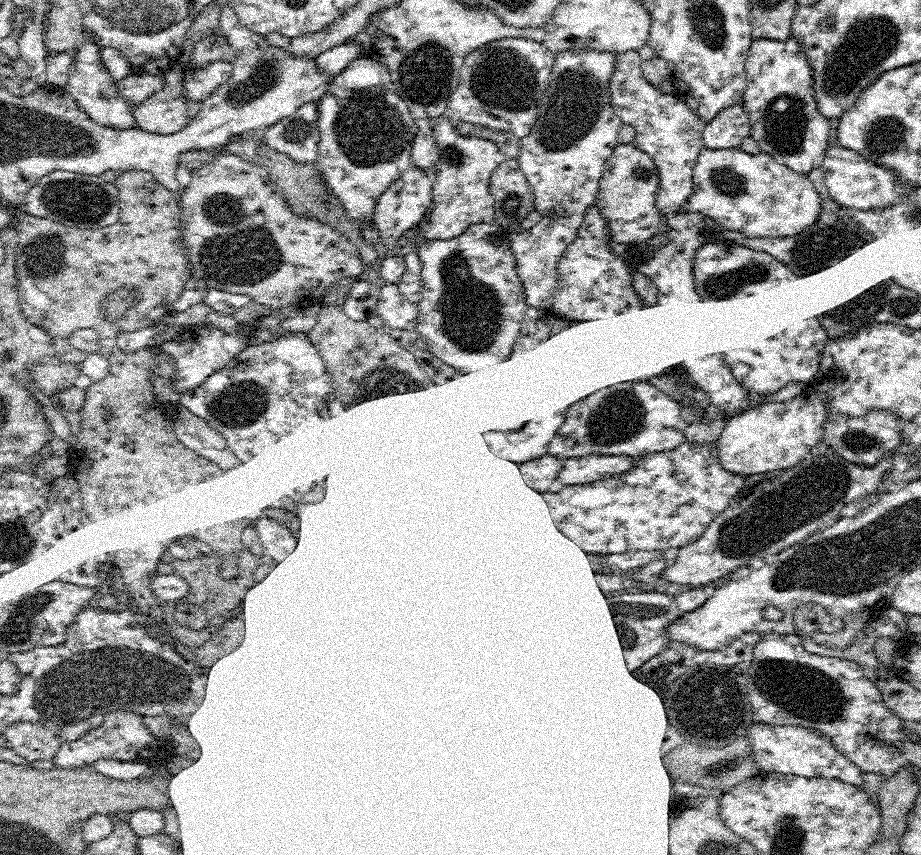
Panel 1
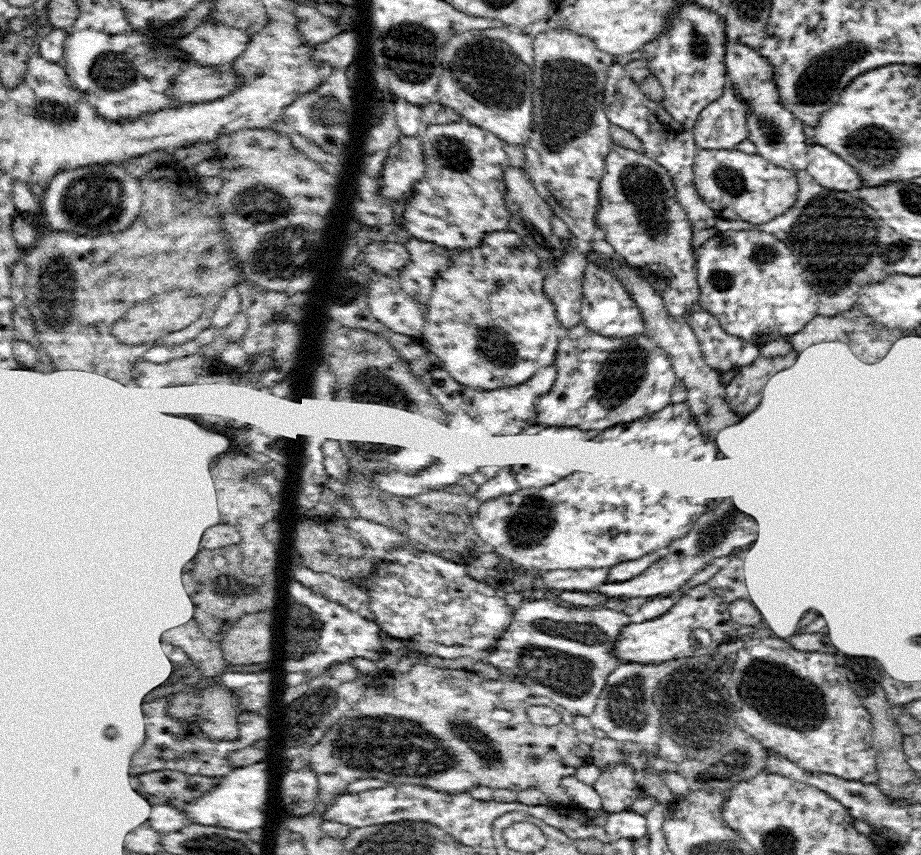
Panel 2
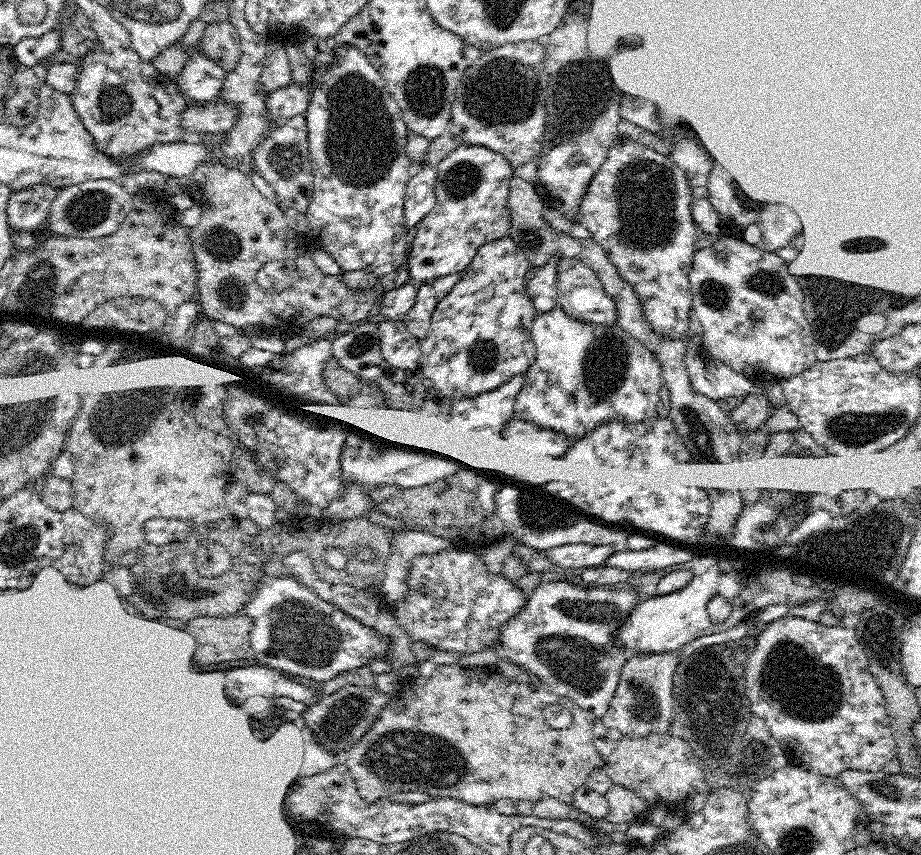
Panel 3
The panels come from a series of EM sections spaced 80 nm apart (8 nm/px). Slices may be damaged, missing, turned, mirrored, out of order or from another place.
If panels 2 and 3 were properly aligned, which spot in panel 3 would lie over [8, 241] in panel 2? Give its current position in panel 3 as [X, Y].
[0, 242]

